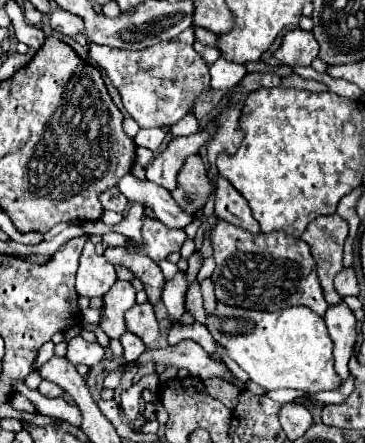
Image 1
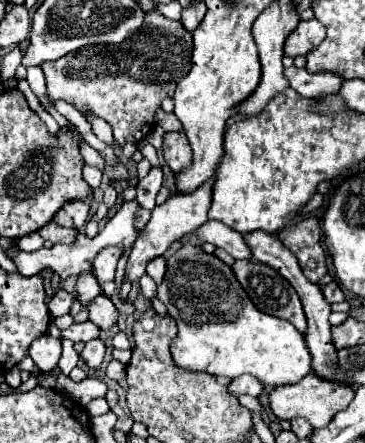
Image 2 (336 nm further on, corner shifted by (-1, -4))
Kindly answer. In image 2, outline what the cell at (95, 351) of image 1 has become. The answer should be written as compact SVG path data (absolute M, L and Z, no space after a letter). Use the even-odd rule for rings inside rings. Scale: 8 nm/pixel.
M50 335L38 337L30 347L28 347L28 357L32 357L34 365L40 371L50 371L62 355L62 343L60 339L52 339Z

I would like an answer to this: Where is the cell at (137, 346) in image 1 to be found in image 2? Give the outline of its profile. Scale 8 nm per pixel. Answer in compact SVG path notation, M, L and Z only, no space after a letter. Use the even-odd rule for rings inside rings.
M92 339L84 345L84 349L80 351L80 359L90 367L90 369L96 369L100 367L102 359L104 359L104 353L106 353L106 345L100 341L100 339Z

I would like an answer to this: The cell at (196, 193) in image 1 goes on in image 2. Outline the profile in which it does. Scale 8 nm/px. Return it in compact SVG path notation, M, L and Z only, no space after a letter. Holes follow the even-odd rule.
M170 131L164 133L164 143L162 143L162 153L164 153L164 161L166 165L178 173L182 171L182 167L190 165L190 143L186 139L184 131Z

